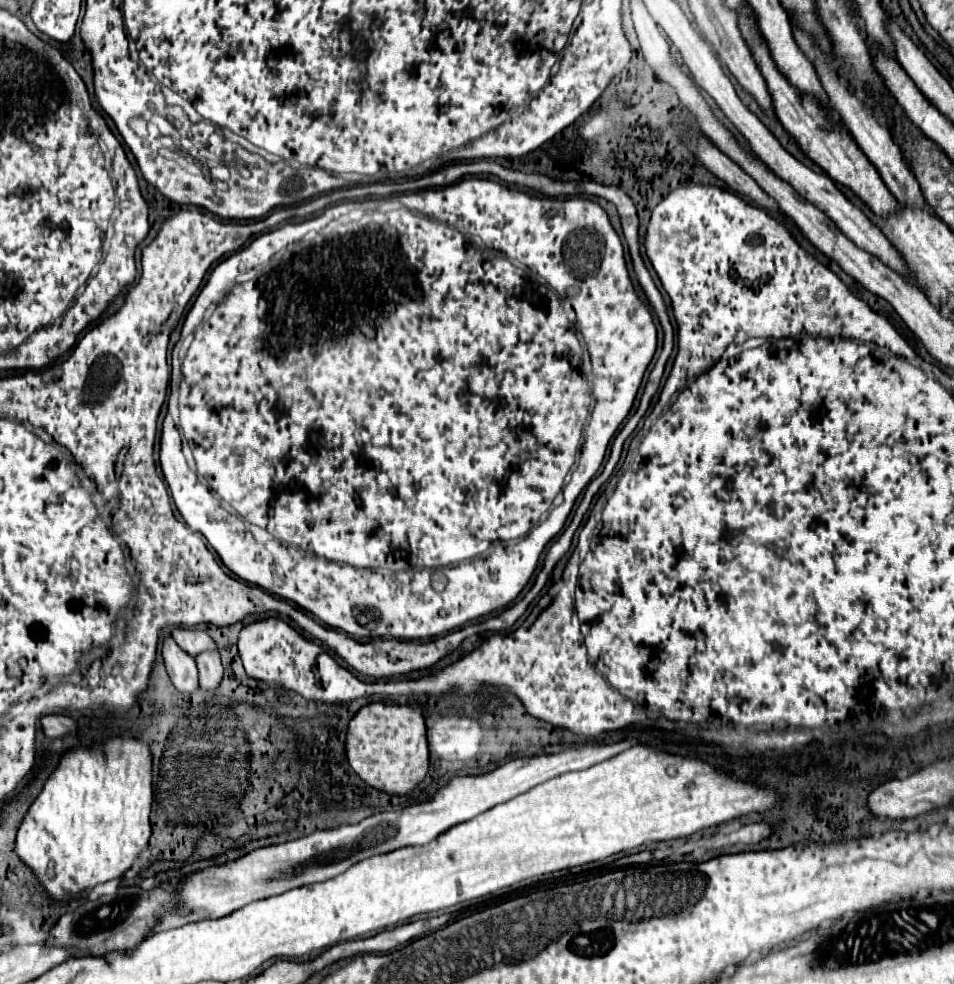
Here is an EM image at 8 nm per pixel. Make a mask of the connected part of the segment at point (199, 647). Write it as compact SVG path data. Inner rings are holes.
M175 629L173 631L175 643L189 653L193 659L203 653L203 651L215 651L217 645L215 641L205 633L205 631L193 631L193 629Z

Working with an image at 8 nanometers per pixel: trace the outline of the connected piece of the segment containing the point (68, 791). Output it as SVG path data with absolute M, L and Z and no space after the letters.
M113 739L101 749L75 749L61 757L59 767L47 779L43 791L29 807L15 841L15 855L27 865L53 901L65 901L69 895L91 893L93 887L121 877L129 871L151 839L149 813L153 803L151 789L151 753L149 747L133 739Z

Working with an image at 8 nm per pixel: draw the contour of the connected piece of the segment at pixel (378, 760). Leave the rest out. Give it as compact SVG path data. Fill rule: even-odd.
M385 703L365 705L349 723L345 749L353 771L367 785L389 795L413 793L429 771L425 721L421 711L415 707Z

